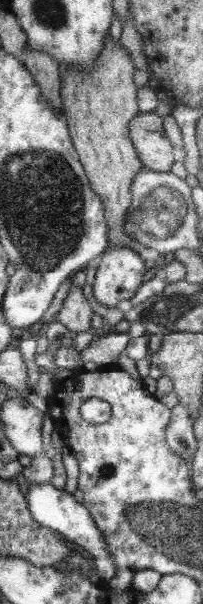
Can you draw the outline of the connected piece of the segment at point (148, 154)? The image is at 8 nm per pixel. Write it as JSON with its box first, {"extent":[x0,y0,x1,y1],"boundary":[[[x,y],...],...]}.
{"extent":[130,112,179,173],"boundary":[[[140,112],[131,119],[130,136],[144,169],[166,173],[171,171],[179,155],[166,137],[162,122],[163,117],[156,112]]]}

